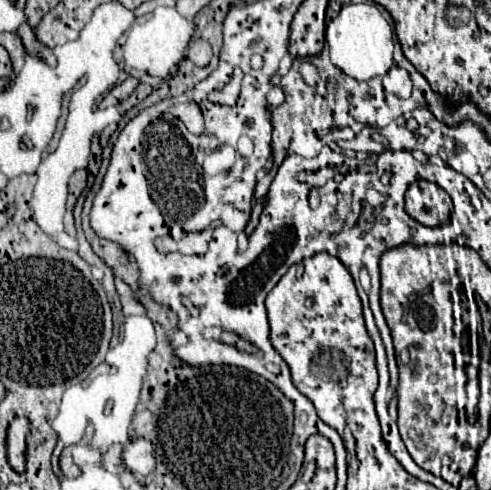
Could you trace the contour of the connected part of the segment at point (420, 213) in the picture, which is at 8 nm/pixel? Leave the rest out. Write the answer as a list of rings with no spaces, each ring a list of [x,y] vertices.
[[[424,179],[414,181],[406,189],[404,201],[406,201],[406,213],[422,225],[436,227],[450,219],[452,199],[436,183]]]

